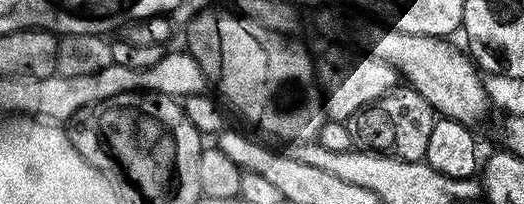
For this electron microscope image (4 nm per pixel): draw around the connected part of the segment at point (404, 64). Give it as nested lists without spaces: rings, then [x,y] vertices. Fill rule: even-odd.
[[[396,30],[381,32],[373,40],[372,55],[387,62],[407,79],[408,87],[414,88],[427,102],[431,102],[433,111],[446,120],[457,120],[461,124],[476,125],[476,120],[485,116],[485,111],[491,108],[491,103],[484,82],[479,75],[479,69],[464,51],[449,44],[448,39],[440,36],[420,36],[407,34]]]

